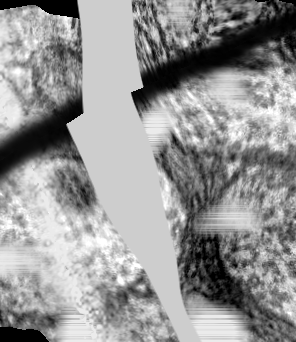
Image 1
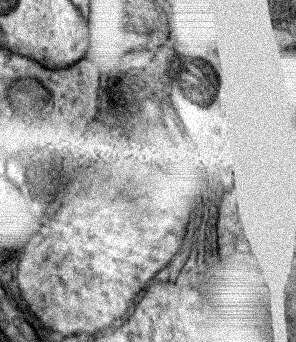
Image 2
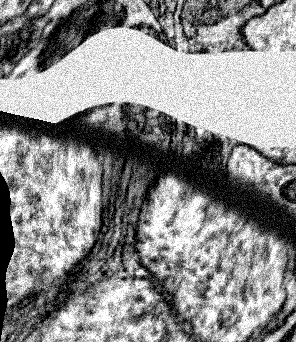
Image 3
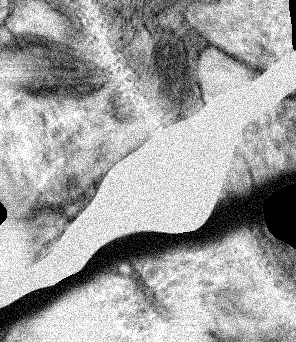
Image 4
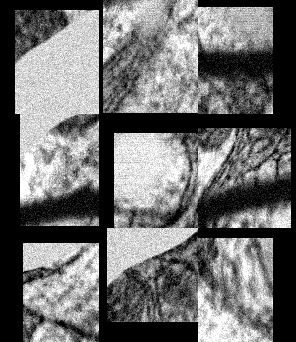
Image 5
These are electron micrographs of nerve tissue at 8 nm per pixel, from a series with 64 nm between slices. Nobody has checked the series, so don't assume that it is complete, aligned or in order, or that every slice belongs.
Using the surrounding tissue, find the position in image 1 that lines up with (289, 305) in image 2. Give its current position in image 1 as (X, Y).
(274, 302)

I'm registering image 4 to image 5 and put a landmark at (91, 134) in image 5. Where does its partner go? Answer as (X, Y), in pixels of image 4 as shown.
(72, 111)

